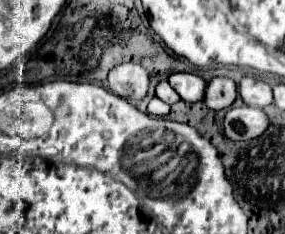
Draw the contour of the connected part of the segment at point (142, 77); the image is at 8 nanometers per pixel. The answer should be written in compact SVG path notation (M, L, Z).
M120 63L108 73L108 89L128 101L140 101L148 91L148 73L140 63Z

